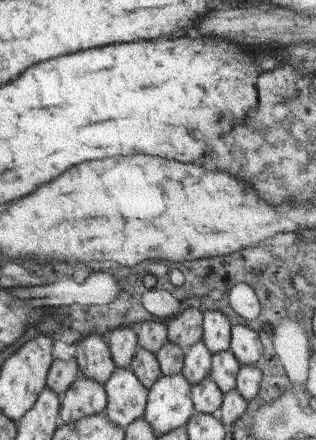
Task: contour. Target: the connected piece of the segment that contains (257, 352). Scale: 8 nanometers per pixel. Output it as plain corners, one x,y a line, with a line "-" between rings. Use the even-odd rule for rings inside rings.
236,324
231,326
229,350
235,355
240,364
257,364
264,356
266,350
263,348
261,339
256,330
250,326

